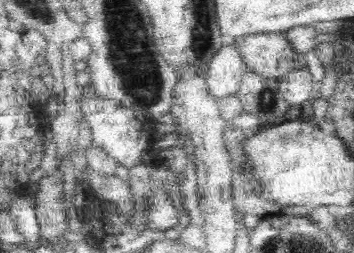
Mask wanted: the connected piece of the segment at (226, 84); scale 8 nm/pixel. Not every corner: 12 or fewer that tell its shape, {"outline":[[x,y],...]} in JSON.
{"outline":[[225,45],[208,63],[208,94],[236,96],[244,74],[238,49]]}

